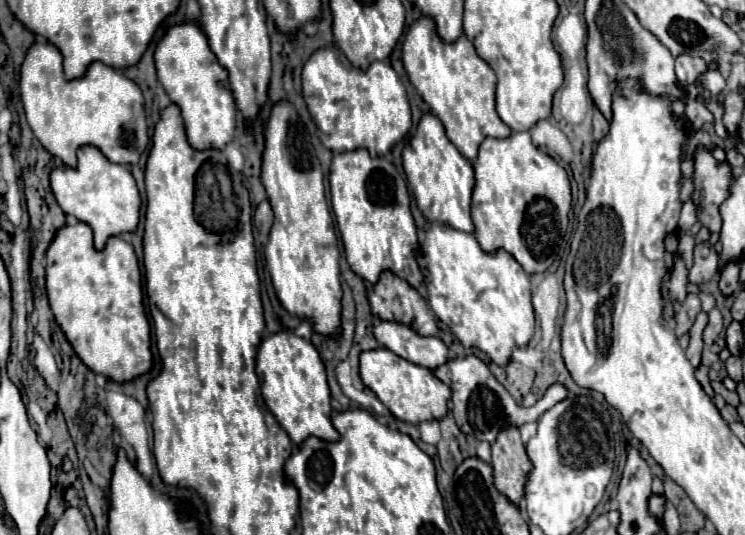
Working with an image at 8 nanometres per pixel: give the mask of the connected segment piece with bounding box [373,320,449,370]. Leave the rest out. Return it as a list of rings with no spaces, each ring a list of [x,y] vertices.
[[[381,320],[373,326],[373,334],[377,342],[397,356],[425,366],[429,370],[435,370],[441,366],[445,360],[449,360],[447,346],[443,344],[441,338],[437,336],[421,336],[413,328],[401,324],[401,322],[389,322]]]

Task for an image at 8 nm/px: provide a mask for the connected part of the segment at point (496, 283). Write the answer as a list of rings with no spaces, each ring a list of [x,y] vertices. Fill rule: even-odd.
[[[427,224],[425,238],[417,248],[425,294],[431,310],[445,322],[463,346],[483,350],[495,364],[505,366],[515,348],[529,344],[535,330],[531,306],[531,282],[521,264],[503,248],[489,254],[473,234],[451,226]]]

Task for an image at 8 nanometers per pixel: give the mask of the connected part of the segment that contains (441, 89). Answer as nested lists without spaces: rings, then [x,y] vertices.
[[[421,16],[405,34],[403,64],[411,84],[431,106],[431,112],[443,122],[447,138],[467,160],[477,156],[477,148],[487,136],[505,138],[511,134],[511,128],[495,112],[495,72],[483,58],[479,58],[467,36],[461,36],[455,42],[445,42],[437,34],[433,18]]]

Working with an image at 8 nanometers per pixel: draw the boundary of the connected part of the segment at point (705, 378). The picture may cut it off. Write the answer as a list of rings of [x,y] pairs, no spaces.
[[[699,366],[697,368],[697,372],[695,372],[695,376],[697,376],[697,380],[699,380],[699,384],[703,386],[703,390],[709,394],[709,396],[713,396],[713,388],[711,388],[711,384],[709,384],[709,368],[707,366]]]

